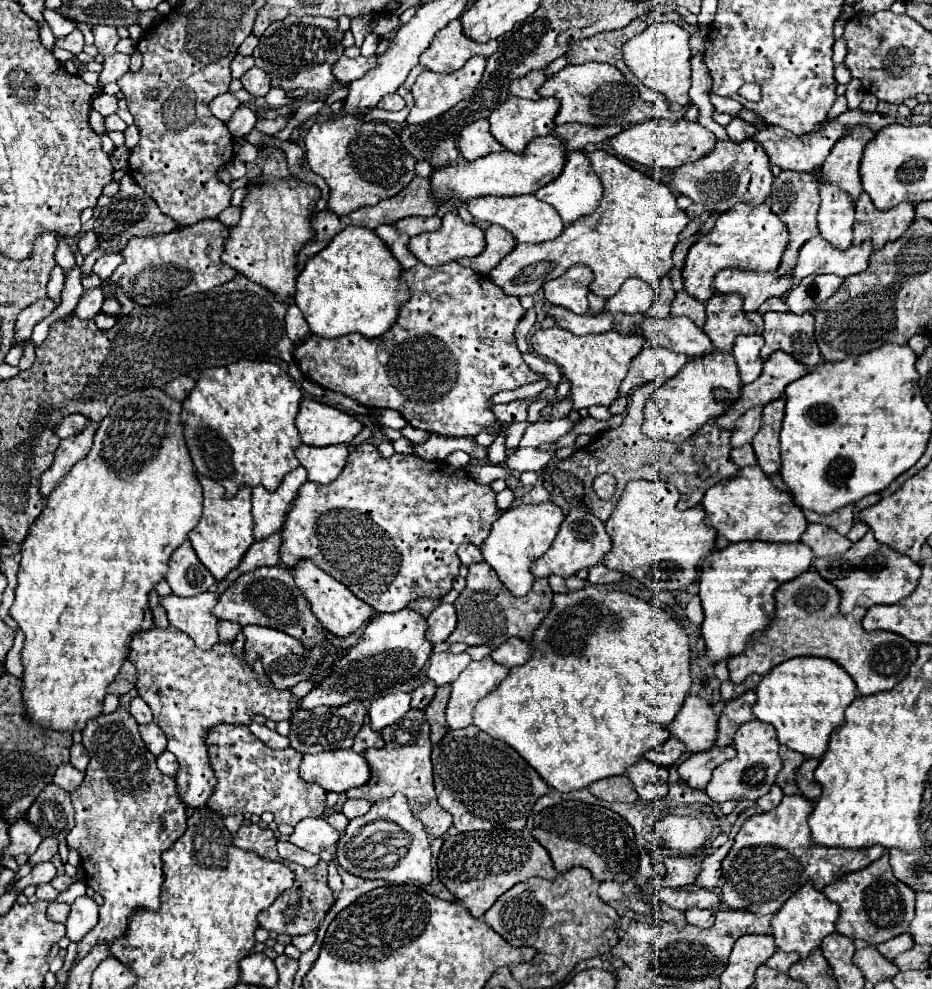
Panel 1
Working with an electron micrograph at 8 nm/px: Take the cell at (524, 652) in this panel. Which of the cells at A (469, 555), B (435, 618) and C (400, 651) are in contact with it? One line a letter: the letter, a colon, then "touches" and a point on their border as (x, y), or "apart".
A: apart
B: apart
C: apart

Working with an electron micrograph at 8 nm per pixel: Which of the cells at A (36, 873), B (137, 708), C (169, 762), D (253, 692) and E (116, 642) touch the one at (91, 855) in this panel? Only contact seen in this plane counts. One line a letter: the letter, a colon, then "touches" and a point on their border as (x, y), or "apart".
A: apart
B: touches (132, 715)
C: touches (160, 770)
D: touches (178, 794)
E: touches (89, 720)

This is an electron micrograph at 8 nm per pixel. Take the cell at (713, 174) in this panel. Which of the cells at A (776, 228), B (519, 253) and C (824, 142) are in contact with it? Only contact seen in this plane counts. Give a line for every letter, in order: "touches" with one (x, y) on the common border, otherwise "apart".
A: touches (743, 203)
B: touches (672, 189)
C: touches (763, 149)

